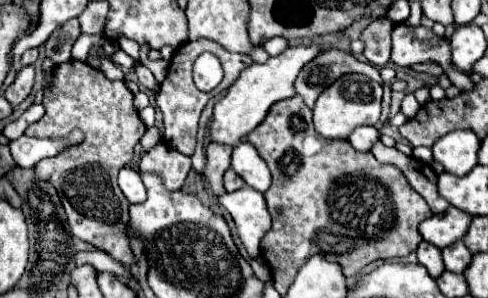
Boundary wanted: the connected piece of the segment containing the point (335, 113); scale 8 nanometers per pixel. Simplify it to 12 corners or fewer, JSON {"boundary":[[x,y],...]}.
{"boundary":[[349,73],[327,87],[313,123],[325,139],[347,139],[381,117],[383,87]]}

